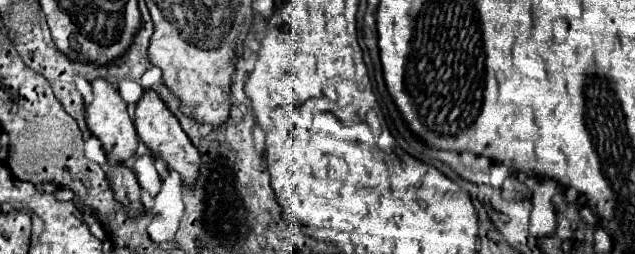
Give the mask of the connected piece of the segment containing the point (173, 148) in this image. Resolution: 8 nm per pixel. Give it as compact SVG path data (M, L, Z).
M145 90L143 98L135 106L135 128L137 128L139 140L149 148L149 152L155 158L161 158L169 170L177 172L185 186L193 188L193 184L197 182L197 174L199 174L201 156L193 148L193 144L189 144L189 138L185 136L185 132L179 126L177 118L165 108L161 98L153 90Z

